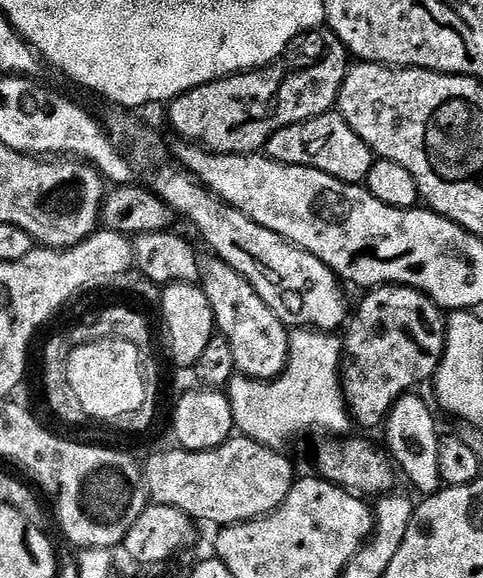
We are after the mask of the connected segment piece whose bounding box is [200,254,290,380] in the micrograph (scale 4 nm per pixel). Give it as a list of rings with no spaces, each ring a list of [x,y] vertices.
[[[214,254],[201,263],[200,280],[212,307],[219,335],[226,338],[230,348],[235,371],[250,380],[276,379],[288,364],[290,339],[289,329],[280,321],[278,314],[258,298],[254,286],[250,286],[242,274],[226,266],[226,262]]]

